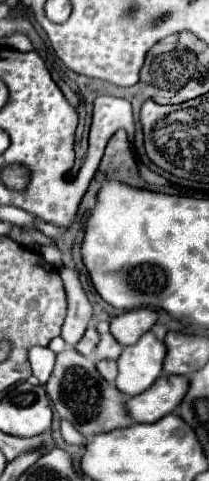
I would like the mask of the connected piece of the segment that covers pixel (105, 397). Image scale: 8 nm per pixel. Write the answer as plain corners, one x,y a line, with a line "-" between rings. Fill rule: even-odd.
71,346
57,354
57,362
49,382
45,384
45,390
61,418
67,418
85,438
91,438
99,432
111,432
115,428
125,428
131,424
131,418
127,416
127,410
123,406
123,394
115,386
107,384
99,376
95,364
89,358
75,352

